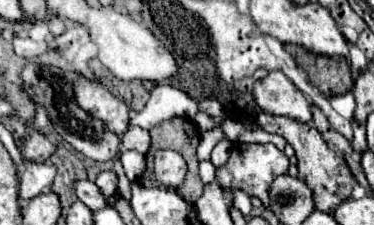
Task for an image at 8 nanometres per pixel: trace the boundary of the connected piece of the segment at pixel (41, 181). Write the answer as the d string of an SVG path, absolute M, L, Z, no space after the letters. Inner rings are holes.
M50 161L32 163L20 177L20 189L18 189L20 197L32 199L32 197L40 195L44 189L48 189L52 185L54 177L56 177L56 167Z

